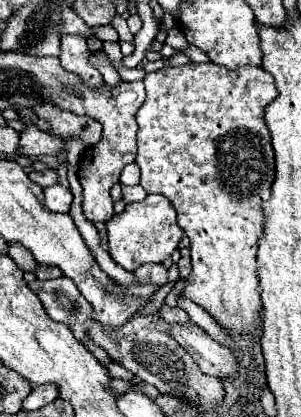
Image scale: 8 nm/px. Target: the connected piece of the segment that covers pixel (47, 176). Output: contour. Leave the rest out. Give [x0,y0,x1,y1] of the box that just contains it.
[28,168,58,188]

